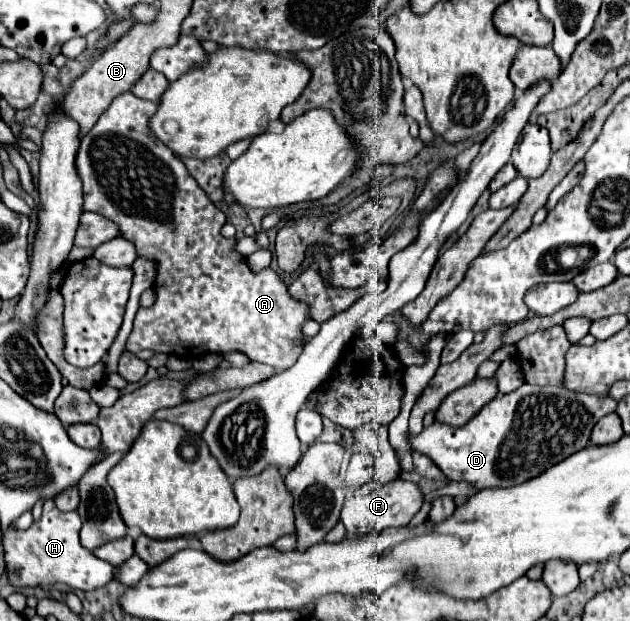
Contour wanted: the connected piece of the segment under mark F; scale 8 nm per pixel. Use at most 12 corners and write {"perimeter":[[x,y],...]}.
{"perimeter":[[371,479],[345,497],[351,535],[407,525],[423,505],[419,483]]}

